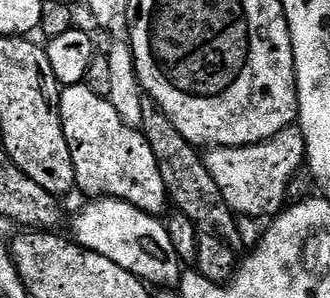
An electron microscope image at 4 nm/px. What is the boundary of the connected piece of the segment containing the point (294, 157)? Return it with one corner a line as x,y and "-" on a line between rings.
296,125
287,127
285,131
279,131
273,139
263,139
260,143
250,143
244,147
213,146
209,151
212,152
209,155
205,154
203,161
208,167
210,177
214,177
226,205
237,216
249,215
252,219
260,219
263,215
275,217
280,214
286,203
284,198
288,195
288,182
291,181
292,174
299,167
303,168
306,163
304,138

